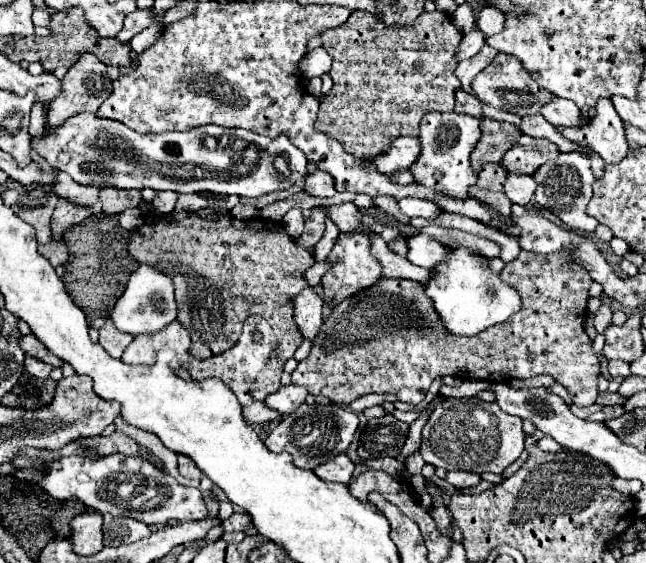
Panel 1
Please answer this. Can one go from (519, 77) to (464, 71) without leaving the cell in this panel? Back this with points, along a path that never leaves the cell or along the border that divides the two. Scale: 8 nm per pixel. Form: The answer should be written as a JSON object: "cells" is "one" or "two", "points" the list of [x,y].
{"cells":"two","points":[[476,96],[472,87],[475,76],[485,70],[498,53]]}

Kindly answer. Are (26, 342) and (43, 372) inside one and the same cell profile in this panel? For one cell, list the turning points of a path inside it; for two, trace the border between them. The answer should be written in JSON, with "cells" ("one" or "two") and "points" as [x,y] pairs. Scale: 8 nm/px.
{"cells":"two","points":[[26,356],[32,356],[37,360],[42,360],[43,362],[46,362],[47,364],[54,366],[54,368]]}

